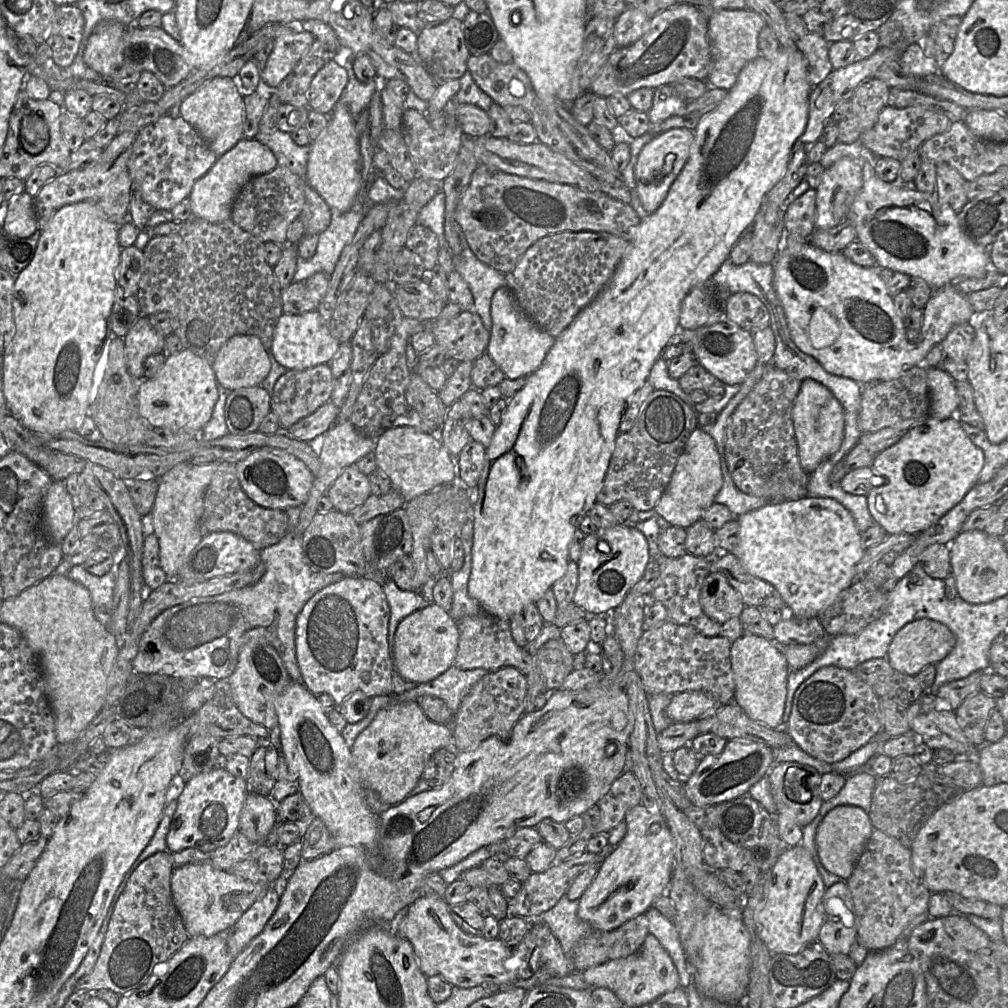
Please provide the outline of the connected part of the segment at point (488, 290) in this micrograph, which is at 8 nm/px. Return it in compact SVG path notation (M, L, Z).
M455 224L455 227L461 245L463 246L463 250L459 255L453 255L452 257L454 270L456 270L462 276L472 293L474 299L473 311L480 316L484 327L487 330L491 331L491 300L495 291L498 288L506 285L505 274L480 261L469 247L469 244L466 240L460 224Z

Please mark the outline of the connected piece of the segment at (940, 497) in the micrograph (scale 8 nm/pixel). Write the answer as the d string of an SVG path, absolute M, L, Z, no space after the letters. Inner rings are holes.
M930 416L921 424L906 431L896 444L875 456L871 469L882 476L873 478L875 487L866 496L868 509L873 519L888 534L918 534L935 524L978 484L984 461L983 450L969 439L959 419L950 417L940 420Z

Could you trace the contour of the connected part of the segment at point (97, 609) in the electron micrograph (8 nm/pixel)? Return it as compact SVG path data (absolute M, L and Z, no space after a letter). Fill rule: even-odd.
M76 565L69 570L67 577L83 585L89 591L94 616L109 629L113 611L113 593L117 581L117 568L111 569L104 576L95 576L82 565Z

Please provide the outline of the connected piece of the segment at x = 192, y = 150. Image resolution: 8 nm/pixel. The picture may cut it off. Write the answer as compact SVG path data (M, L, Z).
M165 114L141 129L132 146L128 169L134 188L156 211L171 211L188 198L194 183L214 165L217 155L180 115Z

